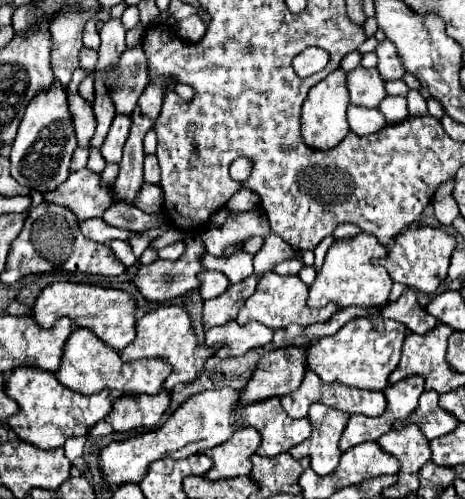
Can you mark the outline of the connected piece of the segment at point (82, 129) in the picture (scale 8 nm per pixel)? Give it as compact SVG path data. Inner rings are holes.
M76 69L72 75L70 85L68 85L68 109L72 113L72 123L74 123L74 129L76 129L78 147L88 147L88 143L94 135L94 129L96 129L96 119L94 119L94 113L92 113L92 105L78 95L77 89L88 74L83 69Z

